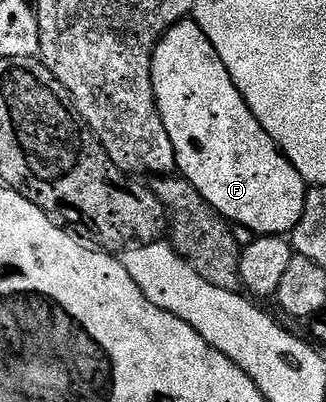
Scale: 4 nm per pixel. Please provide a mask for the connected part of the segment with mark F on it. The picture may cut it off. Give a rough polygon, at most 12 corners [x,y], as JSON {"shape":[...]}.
{"shape":[[195,20],[154,96],[176,170],[228,222],[291,235],[310,187]]}

